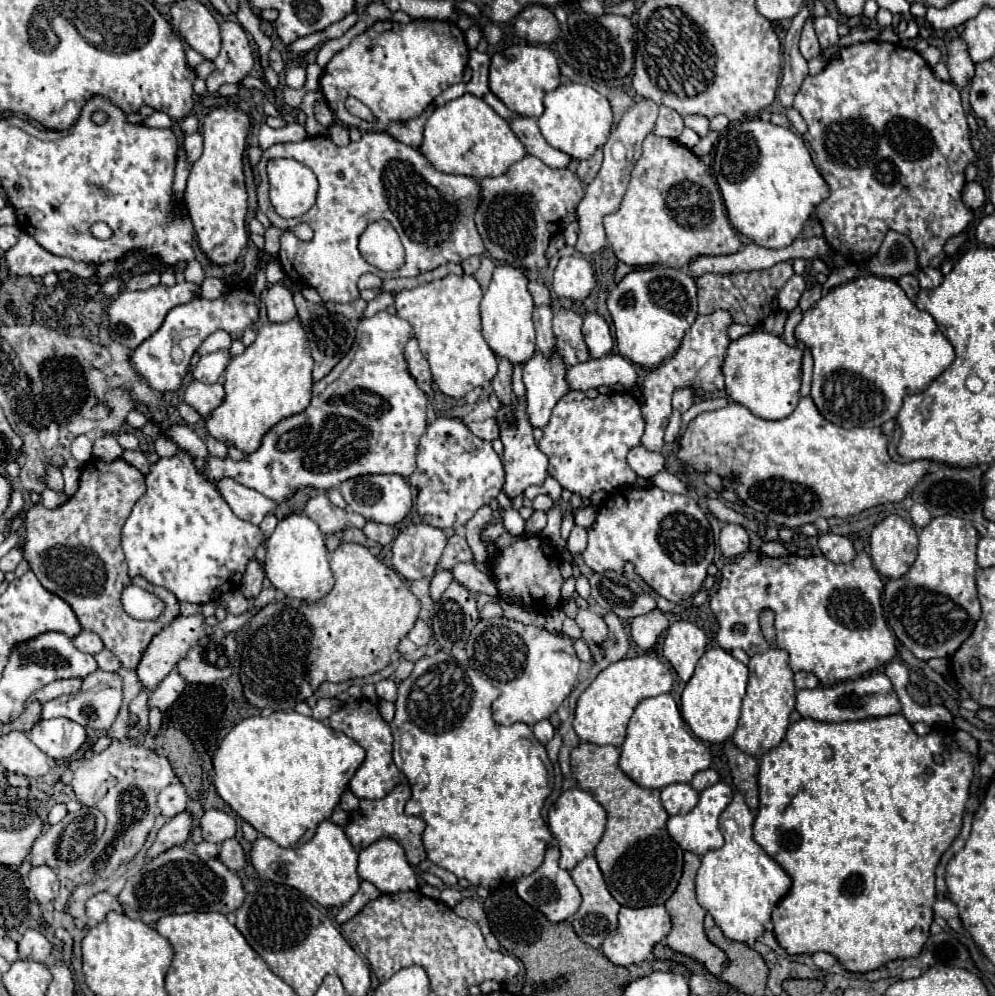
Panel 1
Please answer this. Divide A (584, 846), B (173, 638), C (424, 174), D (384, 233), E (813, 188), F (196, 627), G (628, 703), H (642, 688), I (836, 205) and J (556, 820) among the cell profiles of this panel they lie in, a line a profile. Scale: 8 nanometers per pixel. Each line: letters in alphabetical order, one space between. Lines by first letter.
A J
B F
C
D
E
G H
I

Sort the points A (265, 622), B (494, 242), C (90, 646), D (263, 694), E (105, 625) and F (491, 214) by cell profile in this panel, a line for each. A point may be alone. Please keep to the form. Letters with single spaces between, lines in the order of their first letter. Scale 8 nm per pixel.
A D
B F
C
E

